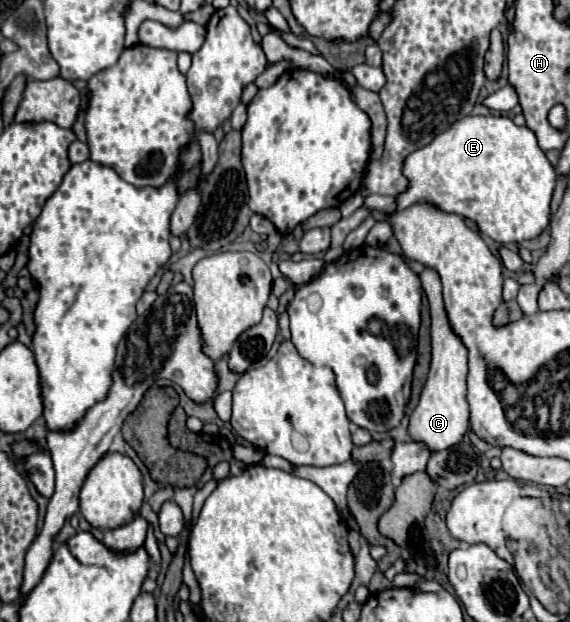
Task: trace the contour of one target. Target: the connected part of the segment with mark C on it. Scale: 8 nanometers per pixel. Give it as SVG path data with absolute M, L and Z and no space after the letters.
M424 269L420 273L422 289L430 303L432 317L432 365L428 371L428 379L424 383L420 401L410 415L408 423L408 439L416 443L424 443L432 453L444 451L452 445L458 445L468 431L468 403L466 403L466 347L458 343L458 337L450 331L450 323L446 323L446 311L442 307L442 285L434 271Z

